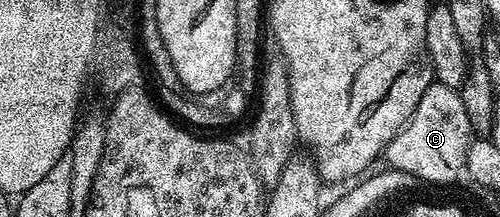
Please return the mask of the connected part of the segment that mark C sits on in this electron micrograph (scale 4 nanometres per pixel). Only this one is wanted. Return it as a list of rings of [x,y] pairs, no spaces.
[[[432,82],[421,94],[417,110],[405,127],[389,142],[385,160],[390,167],[409,174],[427,184],[451,184],[464,175],[467,166],[467,151],[473,139],[473,129],[465,104],[456,89],[438,82]]]

